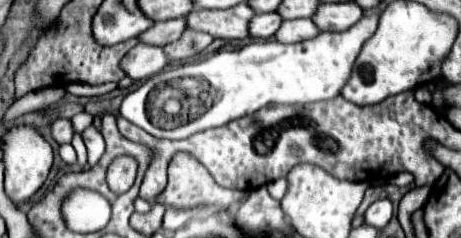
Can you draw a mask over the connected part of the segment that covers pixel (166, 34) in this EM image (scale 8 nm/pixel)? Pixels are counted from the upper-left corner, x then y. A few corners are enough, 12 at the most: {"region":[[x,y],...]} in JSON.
{"region":[[184,18],[156,22],[138,40],[166,46],[186,30]]}

